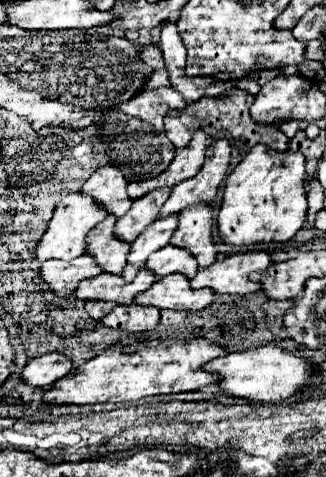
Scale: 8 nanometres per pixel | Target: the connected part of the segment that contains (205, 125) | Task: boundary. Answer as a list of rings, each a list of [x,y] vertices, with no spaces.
[[[235,89],[233,93],[221,95],[221,97],[203,97],[203,101],[197,101],[195,105],[187,105],[183,111],[171,111],[165,117],[165,135],[171,139],[171,143],[179,149],[183,149],[195,131],[203,129],[209,137],[217,137],[219,131],[227,131],[229,137],[235,141],[235,145],[241,151],[249,151],[253,145],[263,143],[275,151],[287,151],[289,149],[289,139],[277,129],[277,127],[267,127],[263,129],[261,125],[255,125],[255,121],[251,121],[249,115],[249,107],[253,103],[253,95]]]

